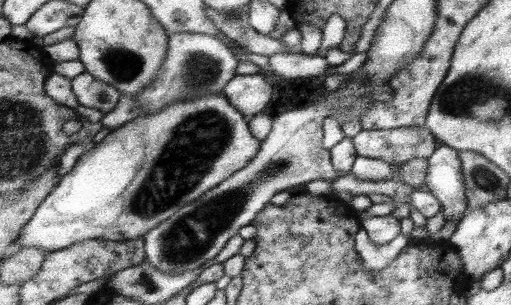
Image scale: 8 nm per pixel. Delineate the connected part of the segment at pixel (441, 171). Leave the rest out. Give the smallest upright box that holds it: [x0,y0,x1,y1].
[426,143,469,243]

